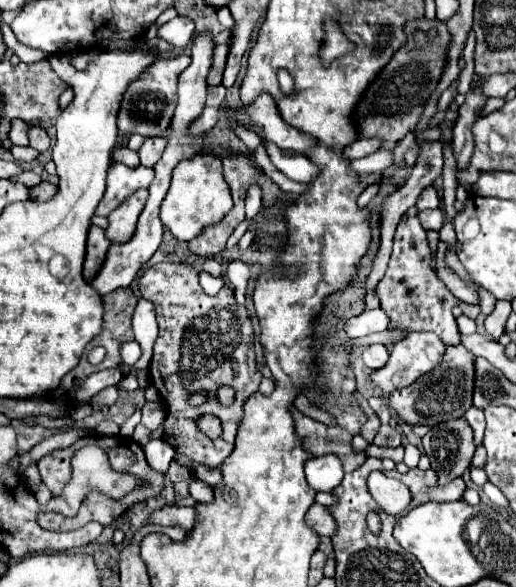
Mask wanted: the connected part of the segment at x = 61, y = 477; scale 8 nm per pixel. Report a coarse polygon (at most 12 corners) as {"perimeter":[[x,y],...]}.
{"perimeter":[[77,445],[39,459],[39,473],[53,495],[71,479]]}

